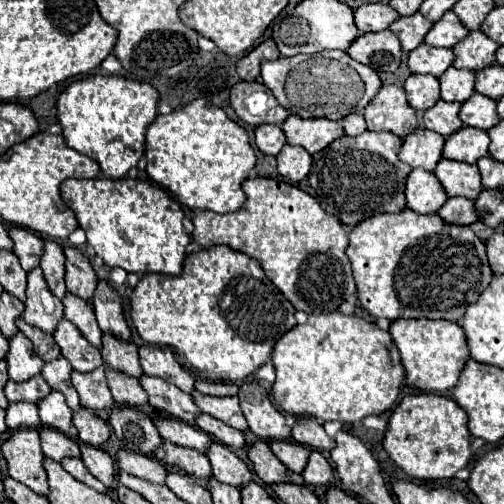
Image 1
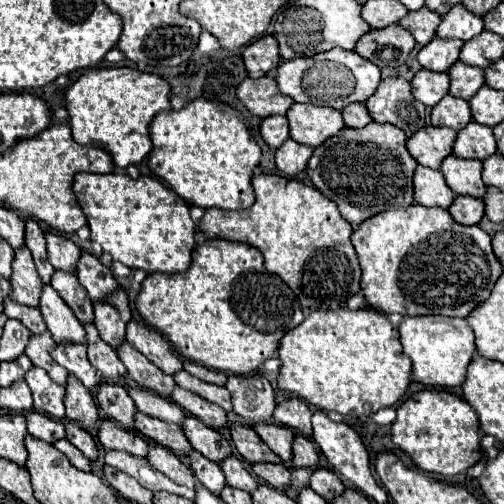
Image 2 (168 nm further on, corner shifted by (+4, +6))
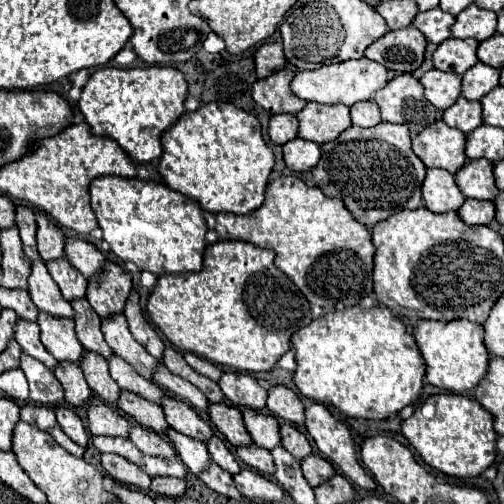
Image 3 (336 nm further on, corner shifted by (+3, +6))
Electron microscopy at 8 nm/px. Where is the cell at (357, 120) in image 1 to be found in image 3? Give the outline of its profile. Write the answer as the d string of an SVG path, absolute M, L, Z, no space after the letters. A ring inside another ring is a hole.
M369 100L369 102L357 102L355 106L351 106L351 120L353 120L355 126L373 128L377 122L381 122L379 106L373 100Z

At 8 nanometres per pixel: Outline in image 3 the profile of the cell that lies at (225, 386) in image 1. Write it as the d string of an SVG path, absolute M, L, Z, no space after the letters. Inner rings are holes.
M185 352L185 354L183 354L183 358L189 362L189 366L191 366L193 370L197 370L199 374L203 374L203 376L207 376L207 378L215 380L215 382L217 382L217 380L221 378L221 374L223 374L223 370L221 370L219 366L215 366L213 362L209 362L209 360L205 360L205 358L197 356L197 354Z

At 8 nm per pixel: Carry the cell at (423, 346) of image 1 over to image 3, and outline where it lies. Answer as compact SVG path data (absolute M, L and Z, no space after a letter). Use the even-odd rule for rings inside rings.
M421 320L415 326L415 342L425 358L427 364L427 382L447 390L447 392L467 392L473 390L489 368L489 352L483 344L483 326L469 322L469 320L451 320L451 322L433 322L433 320Z

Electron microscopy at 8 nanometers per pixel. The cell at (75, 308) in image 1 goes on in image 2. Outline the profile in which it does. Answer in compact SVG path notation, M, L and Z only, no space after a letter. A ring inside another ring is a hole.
M54 272L50 284L60 294L60 298L70 306L70 310L74 312L74 316L82 324L92 324L94 322L92 302L88 300L88 294L80 286L76 274L70 274L70 272Z

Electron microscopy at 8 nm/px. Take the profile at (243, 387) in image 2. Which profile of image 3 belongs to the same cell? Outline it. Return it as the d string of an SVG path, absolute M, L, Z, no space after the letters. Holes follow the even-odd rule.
M223 372L217 384L233 406L245 406L253 410L265 408L267 390L261 388L253 376L243 372Z

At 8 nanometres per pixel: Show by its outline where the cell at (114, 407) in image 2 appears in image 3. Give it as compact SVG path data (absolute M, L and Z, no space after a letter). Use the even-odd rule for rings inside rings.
M83 350L81 368L83 368L83 372L85 372L85 378L87 378L89 388L91 388L95 394L99 394L107 404L115 404L121 388L119 388L119 386L115 384L115 380L111 378L107 360L101 358L101 356L95 354L95 352Z

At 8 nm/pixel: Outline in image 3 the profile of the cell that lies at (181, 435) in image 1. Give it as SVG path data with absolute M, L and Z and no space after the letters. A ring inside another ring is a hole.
M111 354L107 362L109 362L111 378L119 384L119 388L131 390L131 392L139 394L141 398L153 400L153 402L157 402L157 404L161 402L163 390L161 390L155 382L151 382L151 380L143 378L141 374L137 374L131 364L127 364L125 360L121 360L117 354Z

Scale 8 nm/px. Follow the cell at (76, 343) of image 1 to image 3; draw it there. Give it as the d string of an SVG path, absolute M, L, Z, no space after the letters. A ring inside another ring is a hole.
M37 260L31 262L31 276L29 276L29 296L35 302L35 306L43 312L73 318L71 304L61 296L61 290L49 276L45 262Z

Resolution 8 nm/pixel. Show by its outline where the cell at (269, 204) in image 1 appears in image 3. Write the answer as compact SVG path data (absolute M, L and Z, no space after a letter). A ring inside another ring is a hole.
M281 176L267 186L267 200L261 208L251 214L215 214L217 224L215 230L219 240L245 240L253 242L259 248L269 248L275 252L277 268L283 270L295 286L305 294L311 304L317 304L325 310L337 310L357 306L361 298L373 292L373 256L375 246L371 242L371 232L367 226L357 222L353 214L345 208L341 200L335 196L325 196L317 186L307 186L297 176Z

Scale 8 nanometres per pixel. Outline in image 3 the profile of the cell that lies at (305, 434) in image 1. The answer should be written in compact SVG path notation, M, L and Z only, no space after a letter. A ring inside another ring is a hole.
M273 386L269 390L265 408L273 416L283 418L285 422L291 422L297 426L301 426L305 422L305 408L303 408L299 396L293 390L289 390L287 386Z

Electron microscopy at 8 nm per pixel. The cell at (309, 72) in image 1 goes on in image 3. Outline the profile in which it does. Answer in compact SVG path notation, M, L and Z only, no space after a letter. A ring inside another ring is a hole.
M361 58L361 60L347 60L347 62L339 62L339 64L321 66L317 70L297 72L291 82L291 90L293 90L293 94L297 94L299 98L303 98L307 102L353 106L363 100L373 100L373 94L379 88L383 88L387 84L387 80L389 80L387 70L379 62Z

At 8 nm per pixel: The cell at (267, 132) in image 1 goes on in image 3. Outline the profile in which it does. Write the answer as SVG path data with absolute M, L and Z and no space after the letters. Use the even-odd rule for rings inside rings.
M275 114L269 122L269 138L275 144L283 146L297 136L297 128L299 128L299 122L293 114Z

